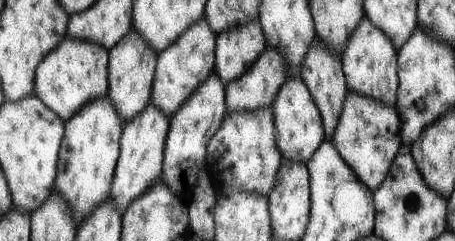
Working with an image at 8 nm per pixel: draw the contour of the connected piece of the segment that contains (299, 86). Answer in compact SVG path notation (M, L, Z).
M301 77L287 79L286 83L280 87L271 108L274 114L278 149L280 149L283 158L307 165L308 161L312 159L312 155L318 151L320 144L324 143L326 132L320 109L314 103L314 98L304 80Z

